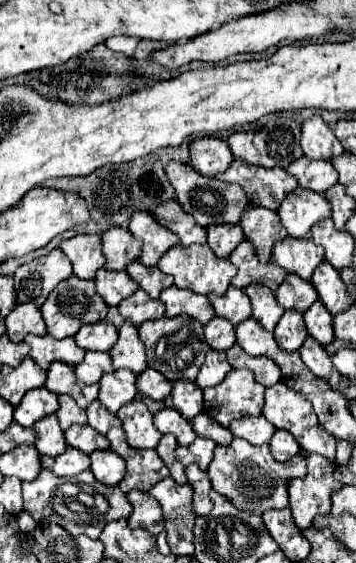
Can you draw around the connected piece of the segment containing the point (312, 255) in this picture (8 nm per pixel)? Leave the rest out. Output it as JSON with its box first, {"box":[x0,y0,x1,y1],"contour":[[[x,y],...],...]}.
{"box":[273,238,325,280],"contour":[[[285,238],[273,248],[273,262],[289,274],[309,280],[315,268],[325,260],[323,248],[313,244],[311,238]]]}

